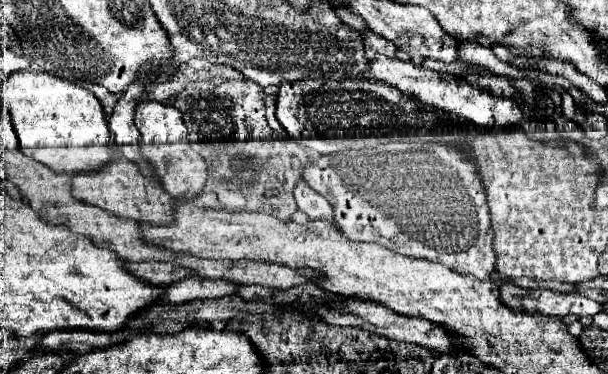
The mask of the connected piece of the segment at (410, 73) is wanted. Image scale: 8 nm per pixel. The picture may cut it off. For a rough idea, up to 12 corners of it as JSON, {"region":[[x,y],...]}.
{"region":[[386,56],[364,78],[482,128],[512,126],[512,98]]}

